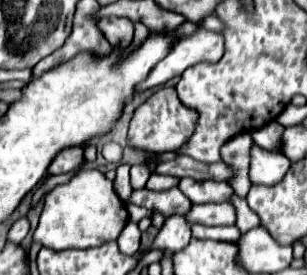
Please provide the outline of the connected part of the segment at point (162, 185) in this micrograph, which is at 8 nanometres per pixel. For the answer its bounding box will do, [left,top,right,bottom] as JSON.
[146,175,178,191]

